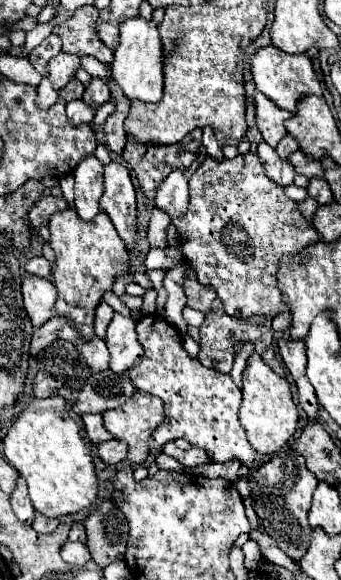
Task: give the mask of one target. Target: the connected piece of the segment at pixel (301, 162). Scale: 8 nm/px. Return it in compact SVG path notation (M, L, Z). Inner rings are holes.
M297 149L295 153L291 153L289 155L289 161L293 163L293 167L295 167L295 171L297 173L301 173L301 175L305 175L305 177L323 177L323 165L321 165L321 161L319 159L311 159L309 155L305 155L301 149Z

